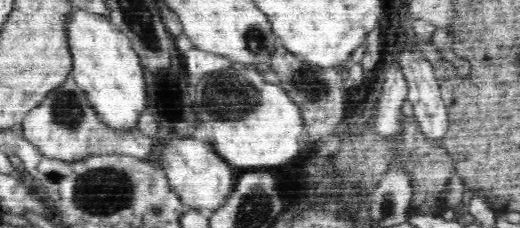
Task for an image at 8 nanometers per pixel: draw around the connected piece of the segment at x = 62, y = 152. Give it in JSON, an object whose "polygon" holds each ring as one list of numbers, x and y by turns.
{"polygon":[[72,74,62,86,49,92,37,107,25,115,18,129,28,142,37,146,41,155,65,162,75,162,107,153,144,159,153,152,153,146,155,146,151,137,145,136,139,130,119,136,102,125,97,113,94,113,89,105,85,92,73,81]]}

